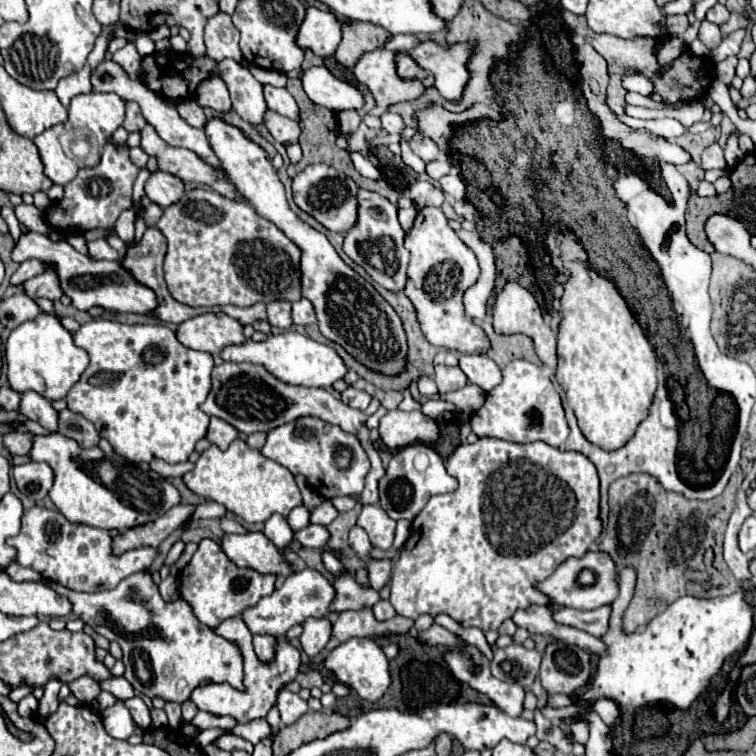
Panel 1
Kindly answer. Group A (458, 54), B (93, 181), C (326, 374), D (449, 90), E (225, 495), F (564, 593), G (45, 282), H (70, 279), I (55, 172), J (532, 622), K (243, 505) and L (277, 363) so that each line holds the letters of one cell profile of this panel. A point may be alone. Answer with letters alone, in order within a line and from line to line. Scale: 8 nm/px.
A D
B
C L
E K
F
G
H
I
J

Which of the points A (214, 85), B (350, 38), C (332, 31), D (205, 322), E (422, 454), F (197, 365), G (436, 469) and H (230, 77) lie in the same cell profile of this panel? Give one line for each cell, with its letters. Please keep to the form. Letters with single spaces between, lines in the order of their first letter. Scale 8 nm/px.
A
B
C
D
E G
F
H

